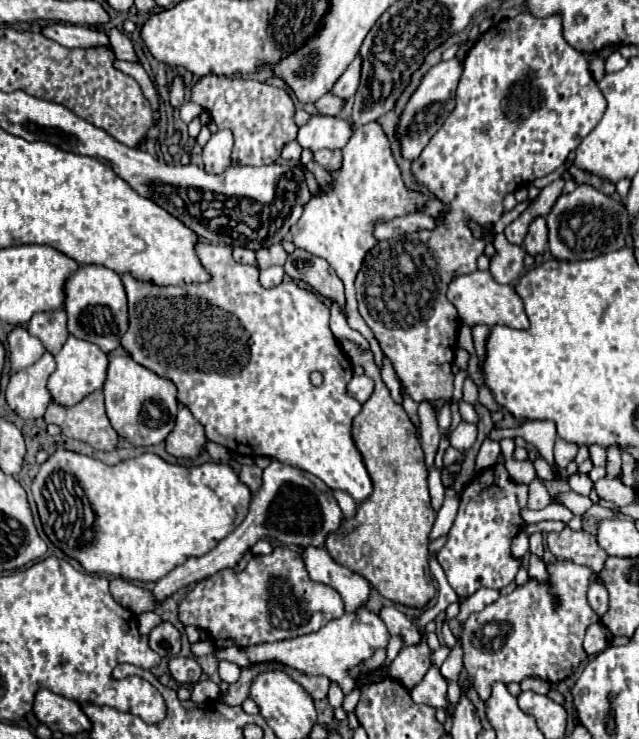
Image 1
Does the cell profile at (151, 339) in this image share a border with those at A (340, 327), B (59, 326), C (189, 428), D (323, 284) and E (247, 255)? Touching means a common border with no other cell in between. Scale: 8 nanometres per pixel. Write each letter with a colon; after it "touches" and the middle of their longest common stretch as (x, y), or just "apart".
A: touches (329, 326)
B: apart
C: touches (195, 419)
D: touches (312, 289)
E: touches (238, 261)

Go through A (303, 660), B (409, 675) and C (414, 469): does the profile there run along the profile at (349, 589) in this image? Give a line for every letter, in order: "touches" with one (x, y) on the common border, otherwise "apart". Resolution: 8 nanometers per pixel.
A: touches (355, 610)
B: apart
C: touches (347, 567)

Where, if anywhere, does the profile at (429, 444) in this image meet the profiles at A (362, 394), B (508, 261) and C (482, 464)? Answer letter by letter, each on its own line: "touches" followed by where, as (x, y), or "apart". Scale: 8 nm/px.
A: apart
B: apart
C: apart

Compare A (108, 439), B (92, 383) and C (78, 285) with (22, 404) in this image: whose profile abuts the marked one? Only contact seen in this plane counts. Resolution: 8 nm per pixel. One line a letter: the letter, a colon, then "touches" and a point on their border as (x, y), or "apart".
A: touches (45, 410)
B: touches (47, 380)
C: apart

